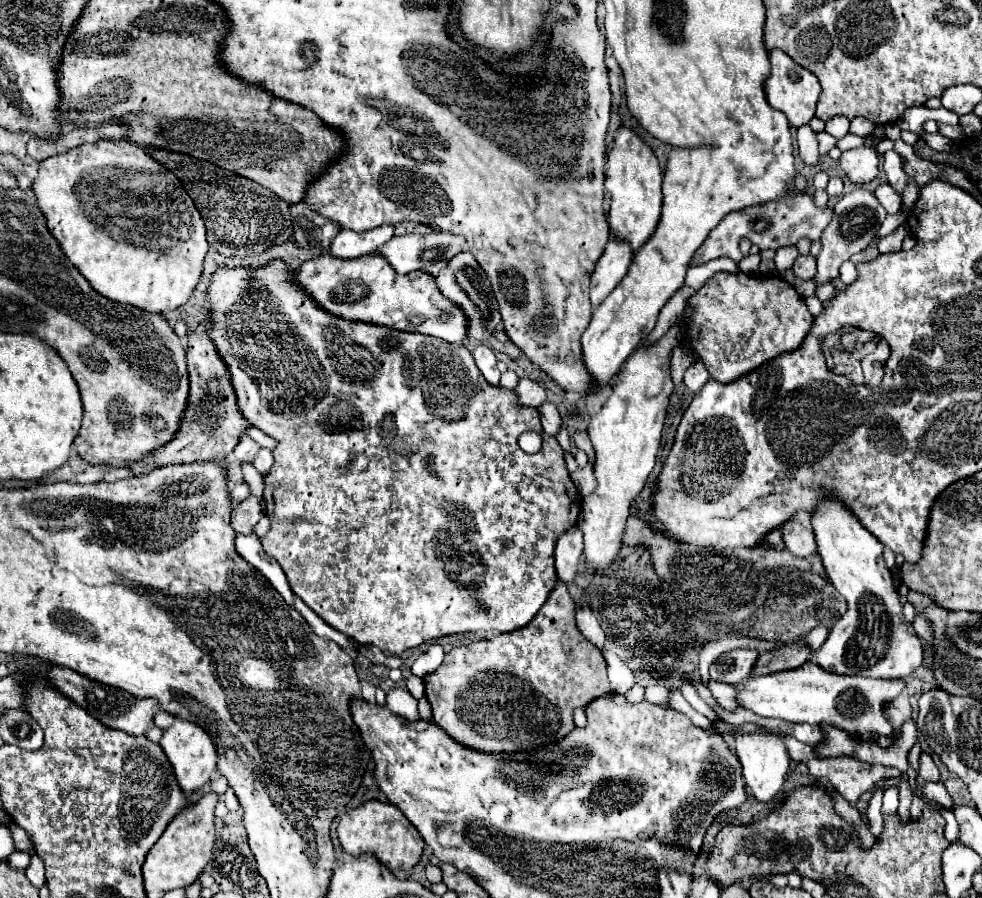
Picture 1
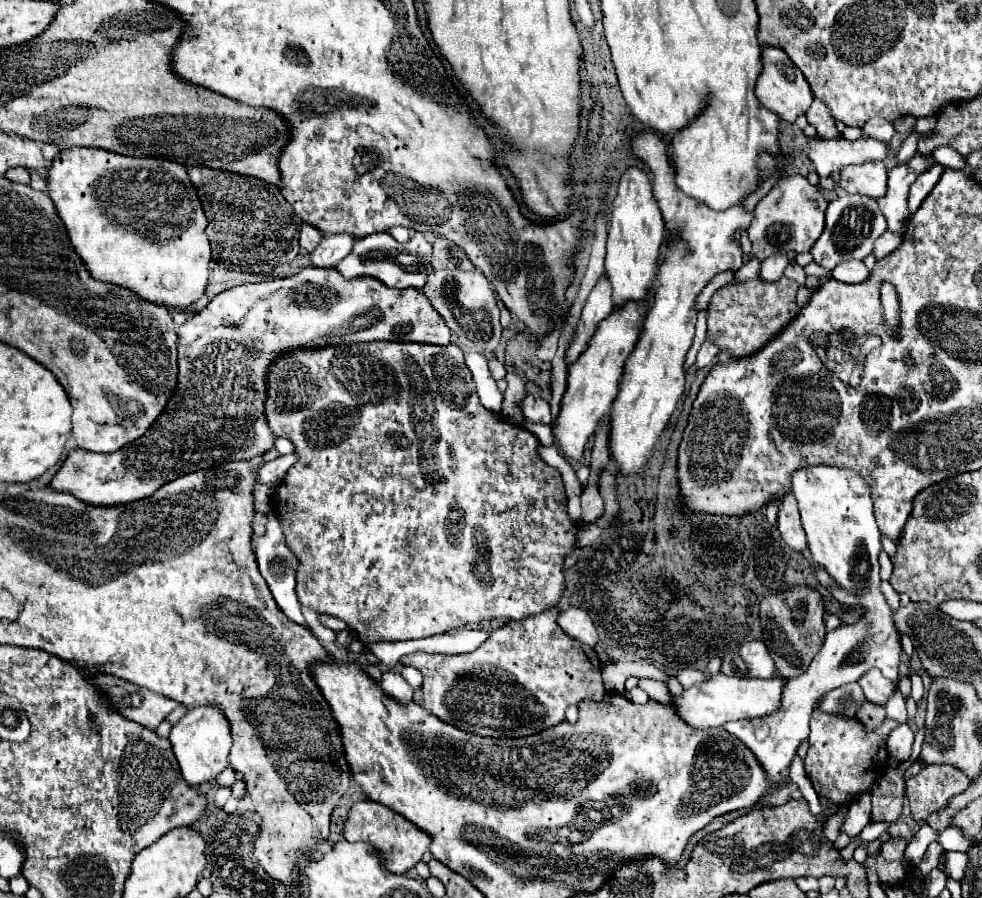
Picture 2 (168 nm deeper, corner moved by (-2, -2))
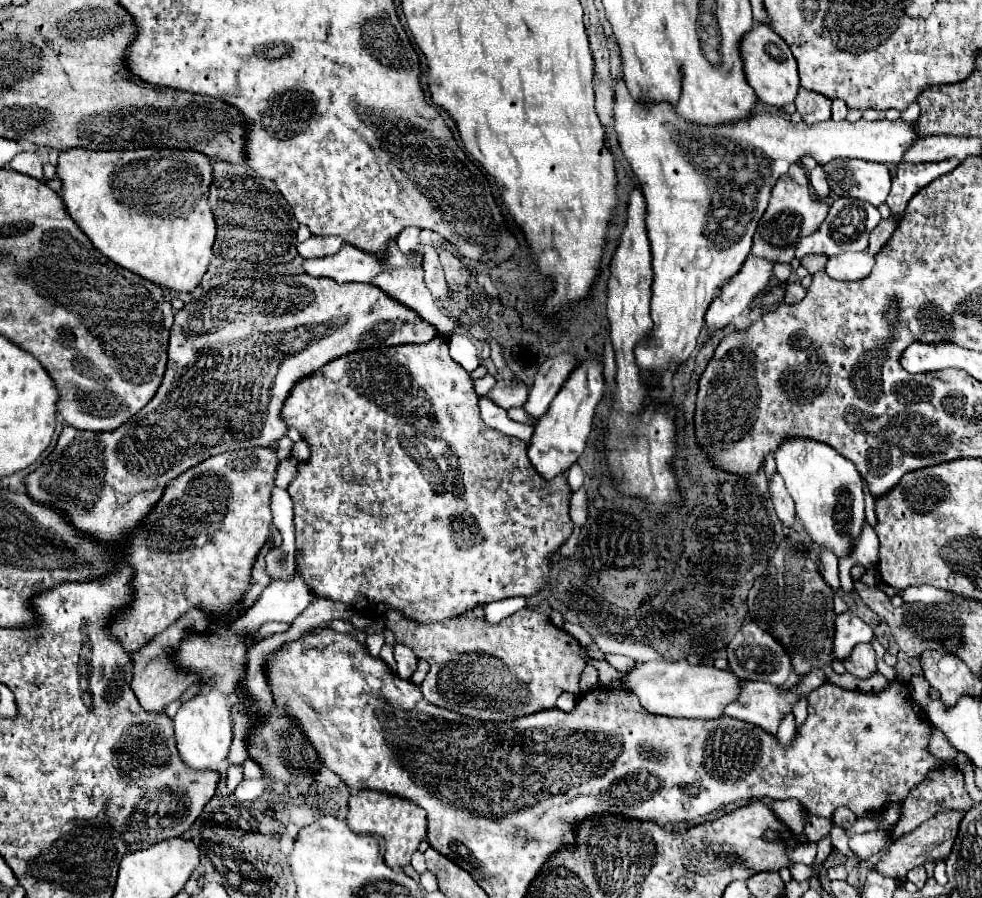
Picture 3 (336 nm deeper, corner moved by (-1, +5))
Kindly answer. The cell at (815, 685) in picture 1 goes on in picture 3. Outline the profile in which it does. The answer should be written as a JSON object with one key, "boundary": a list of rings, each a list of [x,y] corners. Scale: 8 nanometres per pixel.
{"boundary":[[[649,661],[639,663],[633,673],[625,677],[631,691],[639,697],[647,711],[667,717],[685,719],[719,719],[725,707],[739,699],[741,679],[729,669],[717,669],[713,665],[693,665],[689,661]]]}

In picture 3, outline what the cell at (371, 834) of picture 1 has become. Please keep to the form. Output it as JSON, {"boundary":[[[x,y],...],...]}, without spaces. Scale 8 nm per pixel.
{"boundary":[[[357,791],[349,797],[349,811],[347,811],[347,827],[353,833],[373,833],[385,839],[385,863],[393,869],[411,863],[411,855],[419,849],[419,843],[427,837],[427,815],[415,803],[401,799],[391,793],[383,791]]]}

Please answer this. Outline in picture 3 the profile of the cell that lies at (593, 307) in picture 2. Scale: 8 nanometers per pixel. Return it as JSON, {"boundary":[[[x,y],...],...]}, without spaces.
{"boundary":[[[565,351],[557,357],[547,359],[541,367],[539,373],[535,377],[535,383],[529,391],[529,399],[525,403],[525,411],[533,417],[541,417],[545,415],[545,411],[549,409],[549,403],[553,401],[553,397],[557,395],[557,391],[561,389],[561,385],[565,383],[565,379],[569,377],[569,373],[575,367],[575,355]]]}

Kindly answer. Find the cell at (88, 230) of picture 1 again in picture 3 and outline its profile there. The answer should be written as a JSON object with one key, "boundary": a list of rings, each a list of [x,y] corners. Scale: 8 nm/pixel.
{"boundary":[[[69,149],[63,151],[59,155],[57,161],[57,177],[61,179],[63,187],[59,191],[59,197],[65,203],[67,213],[71,215],[71,219],[77,223],[77,227],[93,241],[93,245],[105,255],[109,257],[113,263],[117,263],[119,267],[125,267],[129,271],[133,271],[135,275],[159,285],[161,289],[171,289],[177,293],[191,293],[199,287],[207,265],[213,257],[213,241],[215,241],[215,219],[213,213],[209,211],[207,205],[207,197],[209,197],[209,183],[211,183],[211,161],[197,153],[197,151],[181,151],[181,149],[135,149],[135,151],[89,151],[89,149]]]}

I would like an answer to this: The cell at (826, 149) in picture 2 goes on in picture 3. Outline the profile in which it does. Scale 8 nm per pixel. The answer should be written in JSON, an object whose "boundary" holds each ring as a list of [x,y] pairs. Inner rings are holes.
{"boundary":[[[619,79],[619,83],[617,83],[617,95],[615,95],[615,99],[617,99],[617,101],[615,101],[615,131],[617,131],[617,135],[619,135],[619,145],[621,145],[621,151],[623,151],[625,159],[629,161],[633,173],[637,175],[637,179],[639,179],[639,183],[641,183],[641,189],[643,189],[643,193],[645,193],[645,201],[647,201],[647,231],[649,231],[649,241],[651,241],[652,270],[653,273],[655,273],[655,275],[653,275],[650,304],[653,331],[651,331],[649,339],[645,339],[645,343],[639,343],[639,345],[635,347],[635,361],[637,361],[637,367],[641,369],[641,377],[643,377],[649,385],[653,385],[655,381],[661,379],[661,367],[669,367],[669,365],[673,365],[673,363],[675,363],[675,365],[681,365],[681,363],[685,363],[685,361],[689,359],[689,355],[693,353],[697,344],[697,338],[701,333],[701,329],[703,329],[703,317],[705,317],[705,311],[707,311],[709,303],[719,295],[721,283],[723,283],[727,277],[733,277],[733,275],[741,269],[741,265],[745,263],[745,259],[747,259],[747,255],[749,255],[749,251],[751,251],[751,237],[753,237],[753,233],[755,233],[755,227],[757,227],[761,215],[763,215],[765,209],[767,209],[771,189],[773,189],[775,181],[777,181],[783,173],[787,173],[791,164],[796,163],[797,159],[803,156],[813,157],[819,165],[827,165],[827,163],[833,161],[833,159],[863,159],[863,161],[875,161],[875,163],[899,163],[899,159],[901,159],[901,155],[905,153],[905,149],[909,147],[909,143],[913,143],[913,141],[917,139],[917,137],[915,137],[915,123],[887,121],[887,119],[877,119],[877,121],[859,119],[857,123],[849,123],[849,121],[839,121],[839,123],[837,123],[837,121],[829,119],[829,121],[815,123],[815,125],[809,127],[807,123],[793,125],[791,121],[787,121],[787,119],[783,119],[783,117],[779,117],[779,115],[753,115],[753,117],[749,117],[747,121],[741,121],[741,123],[735,123],[735,125],[725,125],[725,127],[695,127],[693,123],[685,123],[683,119],[677,119],[677,113],[673,111],[673,107],[665,107],[665,103],[661,103],[661,107],[653,107],[653,111],[645,111],[643,107],[637,107],[637,101],[629,95],[629,91],[627,91],[625,83],[621,83],[621,79]],[[723,143],[727,143],[727,147],[725,147]],[[723,149],[727,149],[727,151],[731,149],[731,153],[735,153],[737,157],[723,157],[723,153],[727,153],[727,151],[723,151]],[[689,157],[691,157],[691,161],[687,161]],[[693,161],[695,161],[697,165],[695,165]],[[737,163],[741,163],[741,165],[737,165]],[[699,165],[705,167],[705,169],[707,169],[707,175],[711,175],[711,177],[707,177],[705,173],[701,173],[701,171],[699,171]],[[729,169],[735,169],[735,171],[737,171],[737,203],[733,203],[733,215],[713,215],[713,211],[719,207],[719,203],[713,201],[713,197],[717,197],[717,191],[721,191],[721,189],[719,189],[721,179],[715,179],[715,177],[725,177]],[[697,171],[699,171],[699,175],[697,175]],[[689,173],[691,173],[691,175],[689,175]],[[693,173],[695,173],[695,175],[693,175]]]}

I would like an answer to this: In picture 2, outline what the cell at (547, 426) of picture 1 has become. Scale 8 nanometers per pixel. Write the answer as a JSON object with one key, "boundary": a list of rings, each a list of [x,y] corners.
{"boundary":[[[526,396],[520,402],[520,410],[524,414],[526,420],[530,422],[540,422],[540,424],[550,424],[552,416],[550,416],[550,406],[546,400],[536,398],[536,396]]]}

